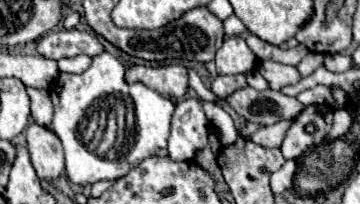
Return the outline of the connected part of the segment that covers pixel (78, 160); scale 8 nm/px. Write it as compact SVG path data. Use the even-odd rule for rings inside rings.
M110 53L92 57L92 65L80 75L60 73L56 85L50 91L50 99L54 105L50 129L64 145L66 175L76 185L120 179L138 167L146 157L164 149L170 133L170 117L176 107L168 97L158 95L154 89L142 83L126 83L124 65ZM112 109L116 109L118 117L118 135L110 151L100 151L100 139L94 137L86 143L86 127L104 127L106 131L108 113Z

